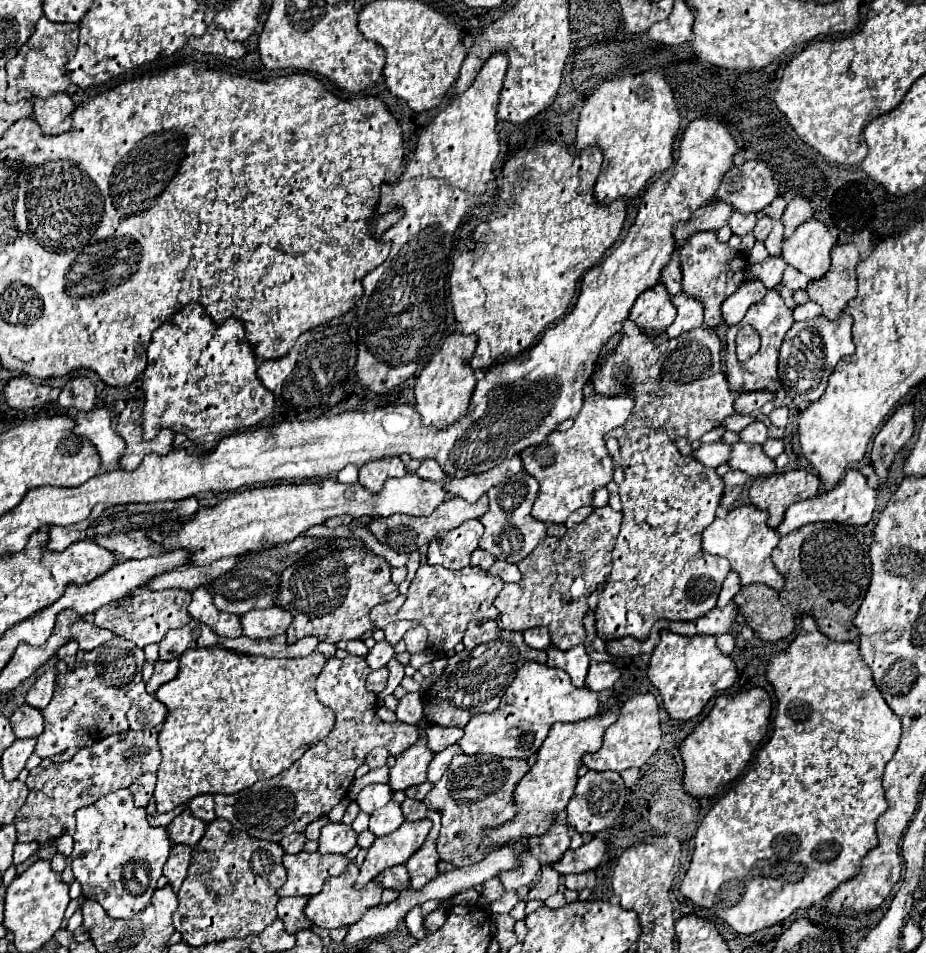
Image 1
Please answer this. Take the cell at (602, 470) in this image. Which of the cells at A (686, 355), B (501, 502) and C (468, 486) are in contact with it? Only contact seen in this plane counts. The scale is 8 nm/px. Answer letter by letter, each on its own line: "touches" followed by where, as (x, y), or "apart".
A: touches (612, 396)
B: touches (535, 497)
C: touches (521, 462)

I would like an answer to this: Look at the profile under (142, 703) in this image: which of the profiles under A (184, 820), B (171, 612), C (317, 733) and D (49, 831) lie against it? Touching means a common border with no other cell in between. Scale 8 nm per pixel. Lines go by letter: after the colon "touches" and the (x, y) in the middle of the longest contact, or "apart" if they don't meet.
A: apart
B: apart
C: touches (165, 708)
D: touches (143, 729)

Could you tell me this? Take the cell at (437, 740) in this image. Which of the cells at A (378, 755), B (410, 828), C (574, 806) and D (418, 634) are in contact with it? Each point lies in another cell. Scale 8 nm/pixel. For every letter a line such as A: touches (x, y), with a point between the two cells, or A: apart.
A: apart
B: apart
C: apart
D: apart

